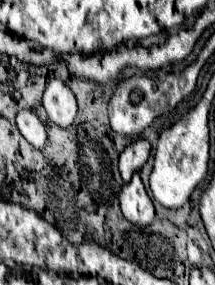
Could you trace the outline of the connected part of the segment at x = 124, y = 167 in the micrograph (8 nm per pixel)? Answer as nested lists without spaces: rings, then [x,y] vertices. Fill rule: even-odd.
[[[135,140],[119,154],[119,170],[123,182],[129,182],[133,172],[139,172],[151,156],[151,144],[145,140]]]

